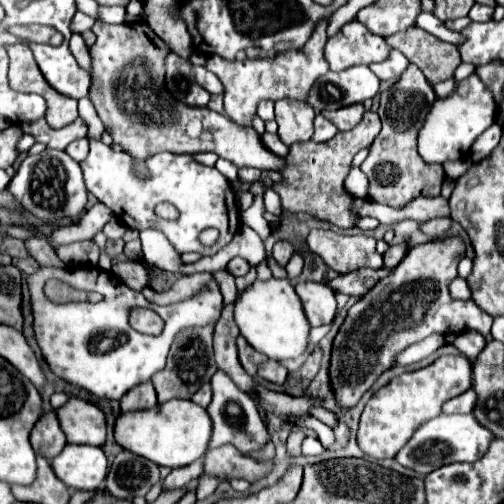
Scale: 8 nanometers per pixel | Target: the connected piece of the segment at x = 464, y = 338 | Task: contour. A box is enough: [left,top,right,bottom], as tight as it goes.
[454,331,485,360]

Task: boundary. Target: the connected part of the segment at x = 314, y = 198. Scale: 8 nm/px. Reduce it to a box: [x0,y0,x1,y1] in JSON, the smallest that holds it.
[274,112,380,228]

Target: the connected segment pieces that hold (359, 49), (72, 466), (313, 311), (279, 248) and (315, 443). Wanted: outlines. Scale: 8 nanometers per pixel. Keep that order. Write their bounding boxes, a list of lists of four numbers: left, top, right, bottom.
[[324,20,392,72],[50,444,108,490],[296,282,336,326],[272,240,294,266],[302,436,324,456]]

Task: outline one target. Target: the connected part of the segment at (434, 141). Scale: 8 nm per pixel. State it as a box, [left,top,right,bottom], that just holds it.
[418,74,496,164]

